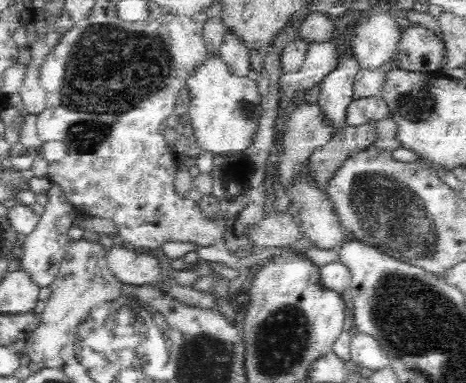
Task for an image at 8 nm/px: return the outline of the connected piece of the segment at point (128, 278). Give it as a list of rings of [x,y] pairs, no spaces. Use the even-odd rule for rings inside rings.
[[[112,244],[107,253],[107,265],[118,282],[134,286],[144,286],[156,280],[166,267],[148,253],[130,251],[130,248],[118,244]]]

